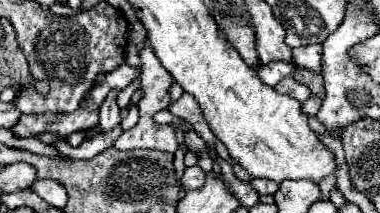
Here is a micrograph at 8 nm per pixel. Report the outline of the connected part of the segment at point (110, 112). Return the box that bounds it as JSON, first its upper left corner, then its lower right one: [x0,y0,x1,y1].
[100,92,120,130]

